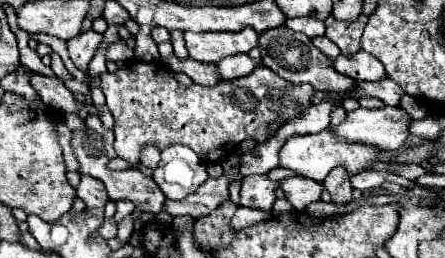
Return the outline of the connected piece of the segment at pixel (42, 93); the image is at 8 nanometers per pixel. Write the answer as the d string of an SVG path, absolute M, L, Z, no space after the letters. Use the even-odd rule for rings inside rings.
M30 71L30 85L34 87L34 91L38 91L38 97L46 105L50 105L62 113L76 113L80 119L88 117L88 111L90 111L88 103L84 109L80 109L80 105L74 101L74 95L64 87L64 83L60 79Z

